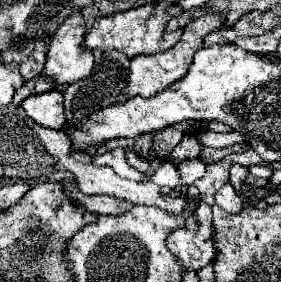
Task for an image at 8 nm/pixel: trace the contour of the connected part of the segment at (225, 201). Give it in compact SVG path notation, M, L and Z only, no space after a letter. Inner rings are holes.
M225 184L217 194L215 194L215 204L219 204L225 212L229 214L239 214L242 211L243 202L248 198L255 196L254 191L249 191L246 194L239 196L235 194L231 184Z

